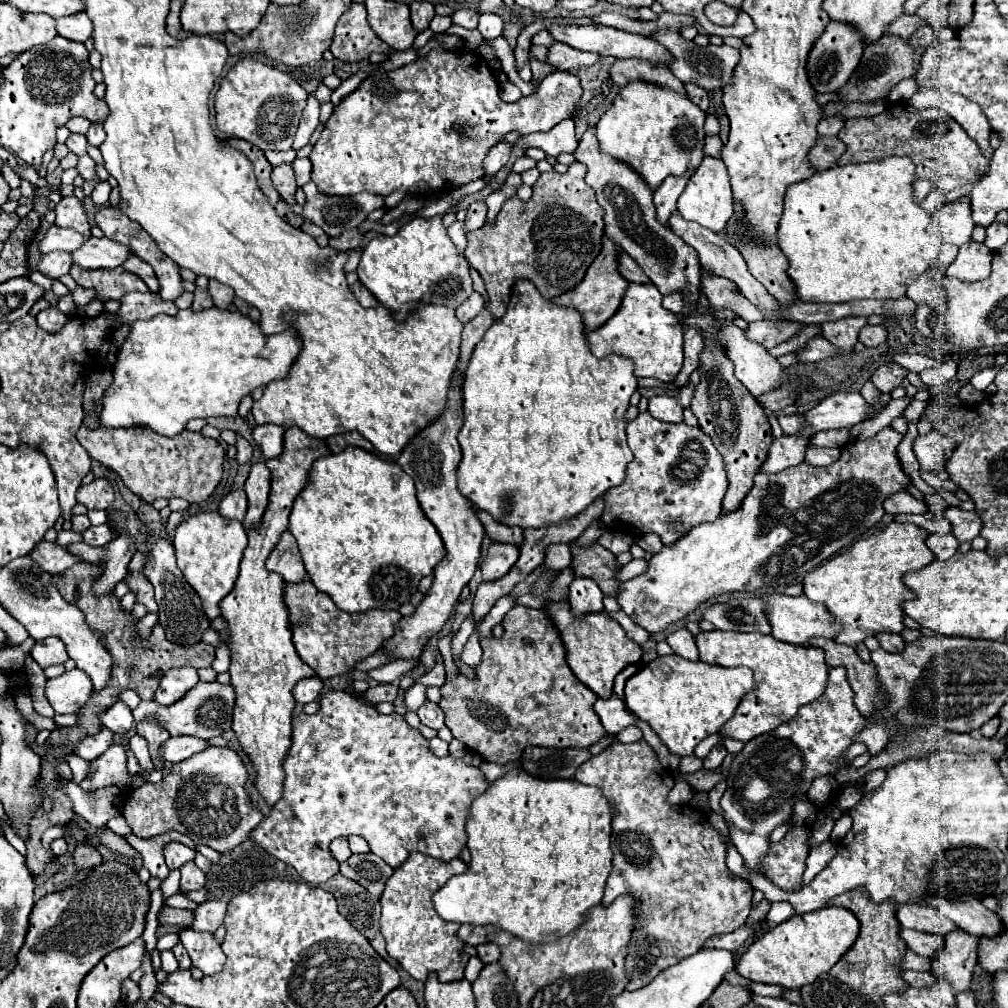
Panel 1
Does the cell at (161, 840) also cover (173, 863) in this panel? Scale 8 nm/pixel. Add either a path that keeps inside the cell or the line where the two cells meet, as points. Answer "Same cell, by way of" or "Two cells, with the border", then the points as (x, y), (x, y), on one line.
Two cells, with the border (165, 859), (164, 849), (170, 841), (183, 843), (183, 845), (187, 845), (187, 847), (197, 851)

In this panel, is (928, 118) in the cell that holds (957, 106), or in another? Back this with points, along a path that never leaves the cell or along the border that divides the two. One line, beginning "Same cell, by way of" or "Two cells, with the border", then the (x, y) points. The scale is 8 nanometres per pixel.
Two cells, with the border (909, 102), (916, 109), (943, 109), (946, 117), (957, 120), (968, 132), (968, 135), (977, 141), (982, 155), (985, 155), (985, 158), (990, 161)

